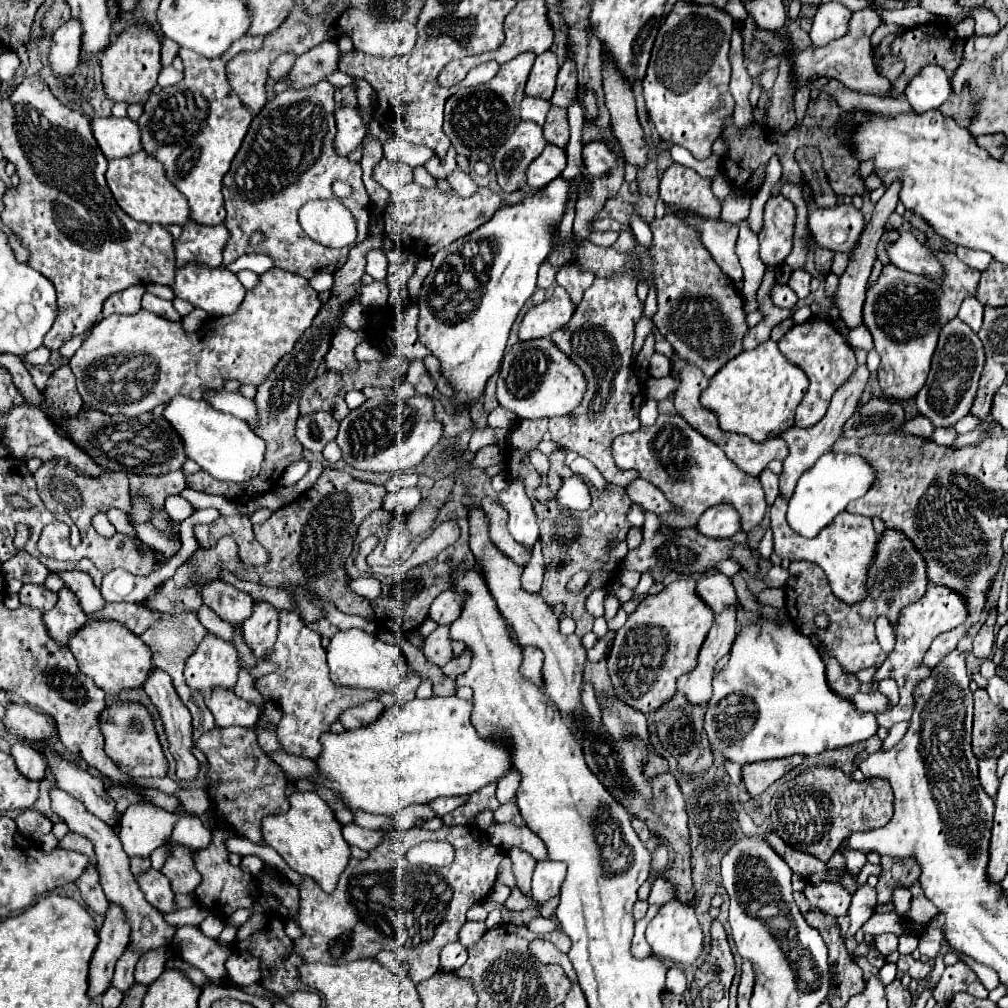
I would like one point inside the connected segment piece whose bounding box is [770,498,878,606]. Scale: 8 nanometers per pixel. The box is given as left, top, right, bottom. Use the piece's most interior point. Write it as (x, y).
(845, 549)

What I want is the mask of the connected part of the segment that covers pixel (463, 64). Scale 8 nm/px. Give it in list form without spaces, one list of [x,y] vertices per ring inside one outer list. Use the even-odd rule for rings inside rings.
[[[484,54],[450,62],[450,64],[442,70],[442,74],[440,74],[440,84],[446,86],[446,88],[456,86],[460,80],[466,78],[466,74],[468,74],[474,66],[478,66],[478,64],[482,64],[482,62],[484,62]]]

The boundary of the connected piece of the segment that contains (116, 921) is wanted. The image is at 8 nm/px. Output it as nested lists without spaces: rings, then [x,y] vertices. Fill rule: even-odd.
[[[116,904],[110,906],[102,930],[98,932],[98,938],[100,942],[90,960],[90,974],[88,974],[90,1000],[104,994],[112,986],[112,972],[116,968],[116,960],[124,954],[128,946],[128,924],[124,922],[124,914]]]

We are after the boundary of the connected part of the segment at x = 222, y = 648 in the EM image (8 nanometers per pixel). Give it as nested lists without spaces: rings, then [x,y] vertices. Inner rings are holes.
[[[208,634],[186,660],[186,684],[204,696],[208,696],[214,688],[232,690],[240,672],[236,660],[236,648],[232,644]]]

